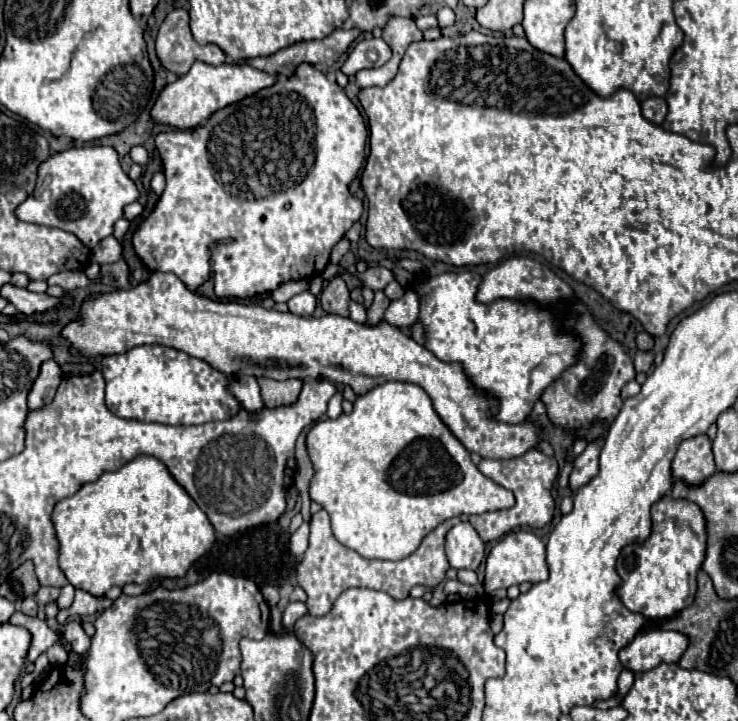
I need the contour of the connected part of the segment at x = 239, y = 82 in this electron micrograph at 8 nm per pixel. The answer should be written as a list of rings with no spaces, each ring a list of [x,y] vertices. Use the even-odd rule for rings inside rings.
[[[226,60],[220,66],[210,66],[204,62],[194,62],[188,74],[180,76],[176,82],[168,84],[162,94],[158,96],[154,108],[152,108],[152,118],[160,124],[174,126],[178,130],[190,130],[208,120],[216,110],[240,102],[246,96],[252,96],[260,92],[262,88],[268,88],[276,82],[276,74],[268,74],[262,70],[256,70],[248,64],[234,64]]]

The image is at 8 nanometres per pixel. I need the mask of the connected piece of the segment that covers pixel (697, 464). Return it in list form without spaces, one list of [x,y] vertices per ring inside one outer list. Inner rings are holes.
[[[706,434],[690,438],[680,444],[674,462],[672,462],[672,478],[680,480],[688,486],[704,484],[716,472],[712,446]]]

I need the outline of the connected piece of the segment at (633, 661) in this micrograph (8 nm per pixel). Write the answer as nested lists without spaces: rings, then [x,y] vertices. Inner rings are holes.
[[[650,628],[626,644],[620,650],[620,662],[626,670],[646,672],[656,668],[662,662],[678,662],[688,648],[688,638],[680,636],[680,632]]]

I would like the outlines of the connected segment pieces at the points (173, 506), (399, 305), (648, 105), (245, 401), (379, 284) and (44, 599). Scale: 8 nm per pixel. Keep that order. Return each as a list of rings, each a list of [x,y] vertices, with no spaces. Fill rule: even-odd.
[[[136,456],[134,460],[130,460],[128,464],[124,464],[122,468],[114,470],[114,472],[106,472],[102,474],[96,482],[90,482],[90,484],[84,484],[76,494],[72,496],[66,496],[62,498],[56,506],[54,506],[54,512],[52,512],[52,524],[54,524],[54,530],[56,530],[56,540],[58,540],[58,564],[60,564],[60,570],[64,572],[66,580],[74,586],[74,588],[80,588],[92,596],[102,596],[106,594],[112,586],[124,586],[124,584],[130,584],[130,582],[136,582],[136,584],[142,584],[142,582],[148,582],[152,576],[168,576],[168,578],[176,578],[176,576],[184,576],[188,572],[188,568],[192,566],[192,562],[196,562],[200,556],[204,556],[204,552],[208,552],[208,548],[212,546],[212,540],[216,540],[214,536],[214,528],[210,524],[210,520],[206,518],[206,514],[194,504],[194,500],[184,492],[184,488],[170,476],[170,472],[166,470],[166,466],[152,458],[152,456]]]
[[[406,292],[402,298],[390,302],[388,310],[384,312],[384,320],[400,330],[406,330],[416,322],[418,308],[420,308],[420,302],[416,292]]]
[[[648,98],[642,102],[642,114],[646,120],[654,122],[654,124],[662,124],[664,116],[666,116],[666,100],[664,98]]]
[[[244,376],[244,378],[234,378],[232,380],[232,394],[242,402],[242,406],[248,410],[250,416],[256,416],[262,410],[262,398],[260,398],[260,388],[256,384],[254,376]]]
[[[385,267],[369,268],[364,272],[364,286],[373,291],[384,290],[392,279],[394,279],[393,272]]]
[[[40,588],[38,592],[36,592],[36,600],[38,600],[38,604],[40,606],[46,606],[46,604],[50,604],[50,602],[54,602],[56,598],[58,598],[58,594],[60,594],[60,590],[58,588]]]

